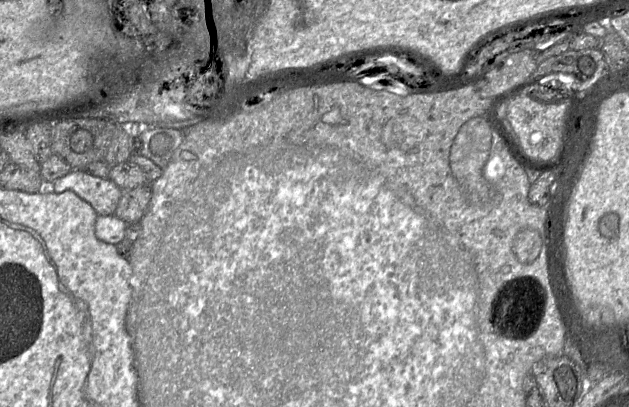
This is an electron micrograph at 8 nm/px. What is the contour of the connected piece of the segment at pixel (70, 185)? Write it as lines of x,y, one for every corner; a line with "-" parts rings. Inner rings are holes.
77,169
46,184
46,187
55,193
74,192
88,202
98,215
114,215
123,192
110,178
97,177

